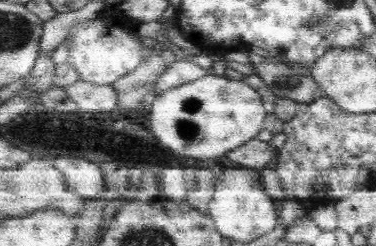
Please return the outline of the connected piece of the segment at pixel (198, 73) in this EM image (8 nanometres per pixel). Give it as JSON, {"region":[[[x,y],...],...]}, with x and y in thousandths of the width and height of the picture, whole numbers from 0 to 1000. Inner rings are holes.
{"region":[[[468,240],[455,244],[455,260],[439,276],[439,289],[423,309],[423,321],[410,337],[410,378],[426,382],[444,362],[471,354],[484,337],[519,329],[543,305],[551,305],[553,289],[535,276],[519,252],[476,248]]]}

